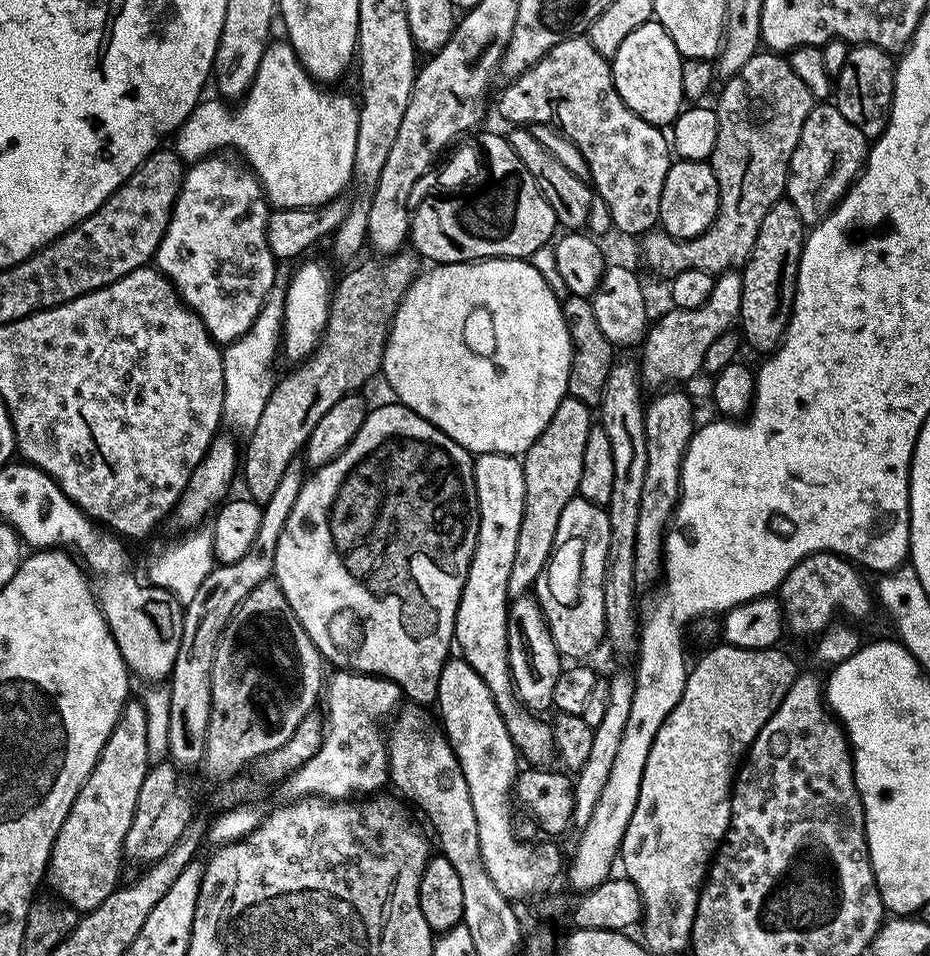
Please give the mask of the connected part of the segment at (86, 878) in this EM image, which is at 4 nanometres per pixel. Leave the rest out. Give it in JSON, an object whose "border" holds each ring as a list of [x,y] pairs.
{"border":[[[132,698],[125,704],[106,746],[102,746],[102,754],[94,770],[86,778],[82,790],[78,790],[70,806],[70,814],[66,814],[66,822],[62,822],[62,830],[58,830],[52,856],[48,859],[47,883],[52,883],[53,890],[57,892],[55,895],[69,908],[75,908],[77,913],[92,912],[102,906],[102,902],[106,902],[106,898],[118,887],[116,879],[120,876],[120,860],[125,859],[124,839],[126,832],[130,830],[130,822],[134,822],[138,790],[142,790],[142,782],[149,767],[146,750],[146,710],[140,705],[139,699]]]}

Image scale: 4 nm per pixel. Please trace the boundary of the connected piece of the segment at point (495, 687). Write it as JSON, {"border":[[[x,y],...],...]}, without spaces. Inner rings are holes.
{"border":[[[479,454],[474,460],[474,482],[478,494],[480,525],[478,542],[470,570],[466,574],[466,586],[458,602],[456,615],[455,647],[459,655],[490,686],[490,694],[510,730],[517,753],[528,759],[532,766],[540,766],[556,756],[552,737],[552,725],[547,719],[533,714],[516,698],[508,661],[508,605],[510,597],[510,569],[514,563],[514,550],[518,543],[518,529],[522,527],[522,510],[526,502],[526,478],[524,465],[515,456]]]}

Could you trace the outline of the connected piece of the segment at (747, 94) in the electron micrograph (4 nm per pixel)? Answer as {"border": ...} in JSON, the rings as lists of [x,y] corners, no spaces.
{"border":[[[771,50],[757,52],[738,74],[727,77],[723,83],[720,101],[714,104],[718,142],[714,142],[710,157],[720,191],[714,222],[692,240],[675,240],[668,232],[653,230],[645,232],[639,241],[645,266],[665,278],[686,270],[719,274],[743,265],[758,238],[762,218],[785,195],[788,163],[814,103],[810,90],[794,74],[787,59]]]}

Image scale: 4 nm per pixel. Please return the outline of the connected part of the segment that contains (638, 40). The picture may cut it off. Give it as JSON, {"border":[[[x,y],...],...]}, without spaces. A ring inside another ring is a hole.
{"border":[[[649,22],[638,26],[618,46],[618,54],[611,57],[614,86],[634,114],[657,126],[671,125],[680,115],[686,101],[682,94],[682,66],[684,60],[674,46],[670,34],[660,24]]]}

